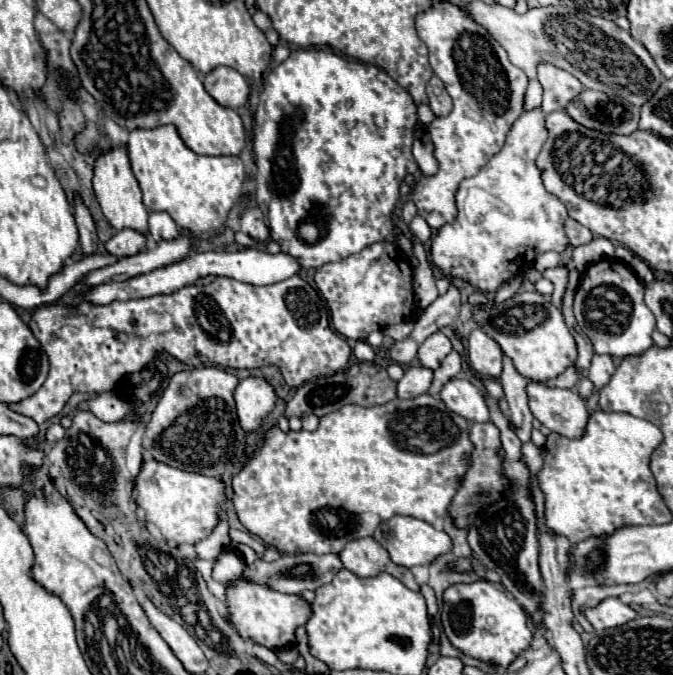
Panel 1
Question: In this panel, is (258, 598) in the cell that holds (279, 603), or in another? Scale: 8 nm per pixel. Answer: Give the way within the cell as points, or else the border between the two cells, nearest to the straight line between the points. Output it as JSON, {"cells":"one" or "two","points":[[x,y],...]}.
{"cells":"one","points":[[275,610]]}

